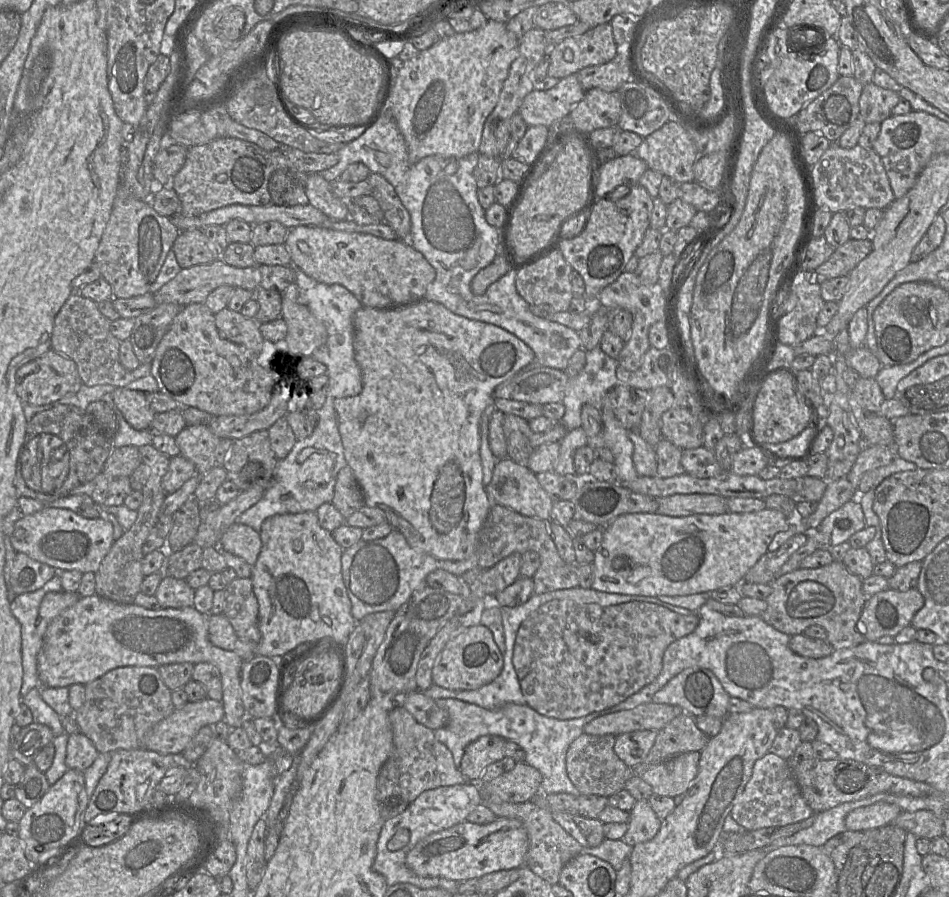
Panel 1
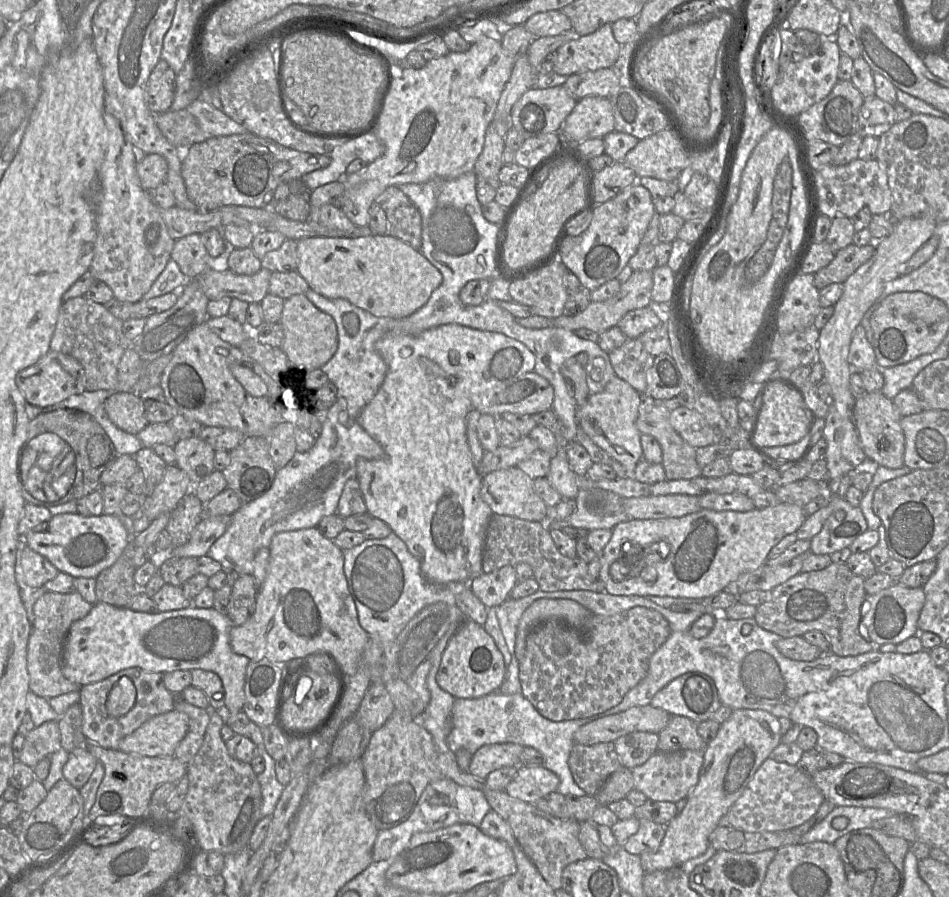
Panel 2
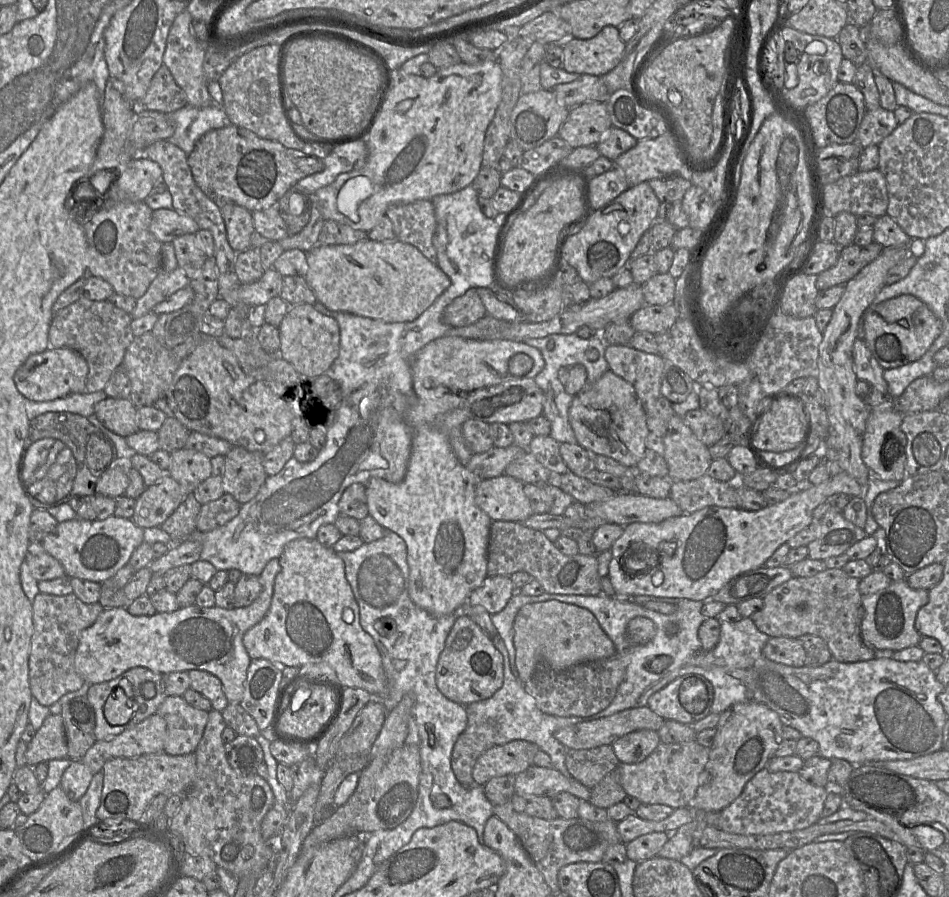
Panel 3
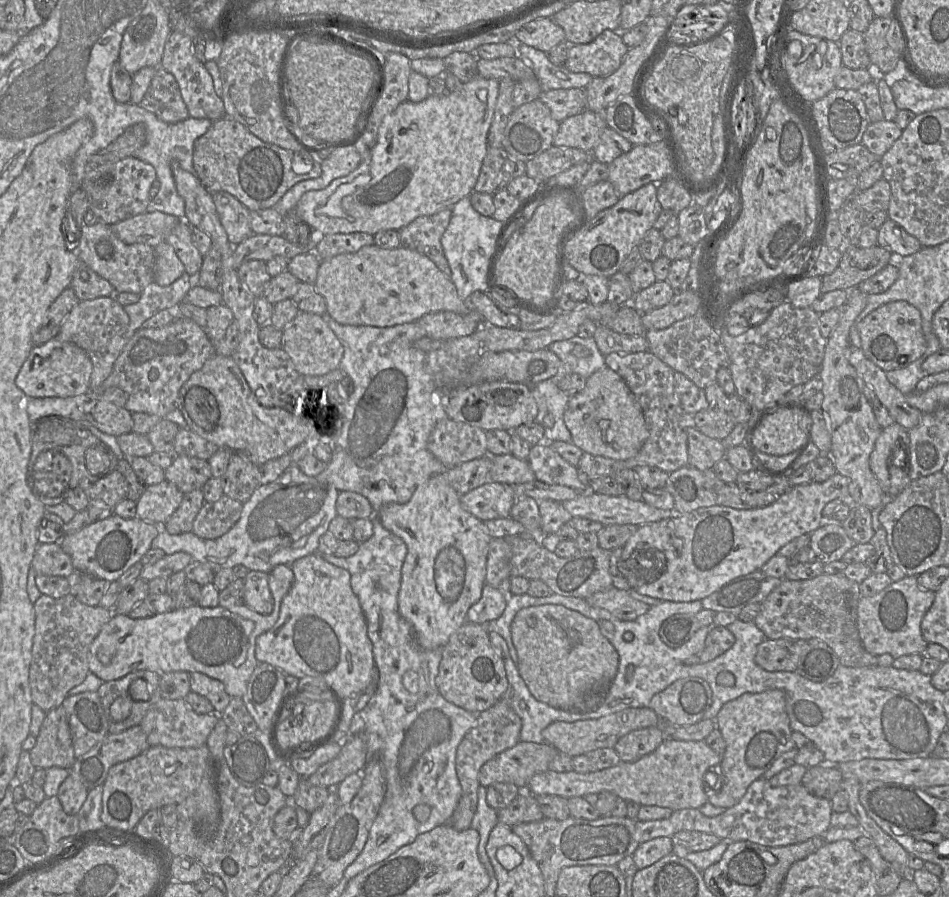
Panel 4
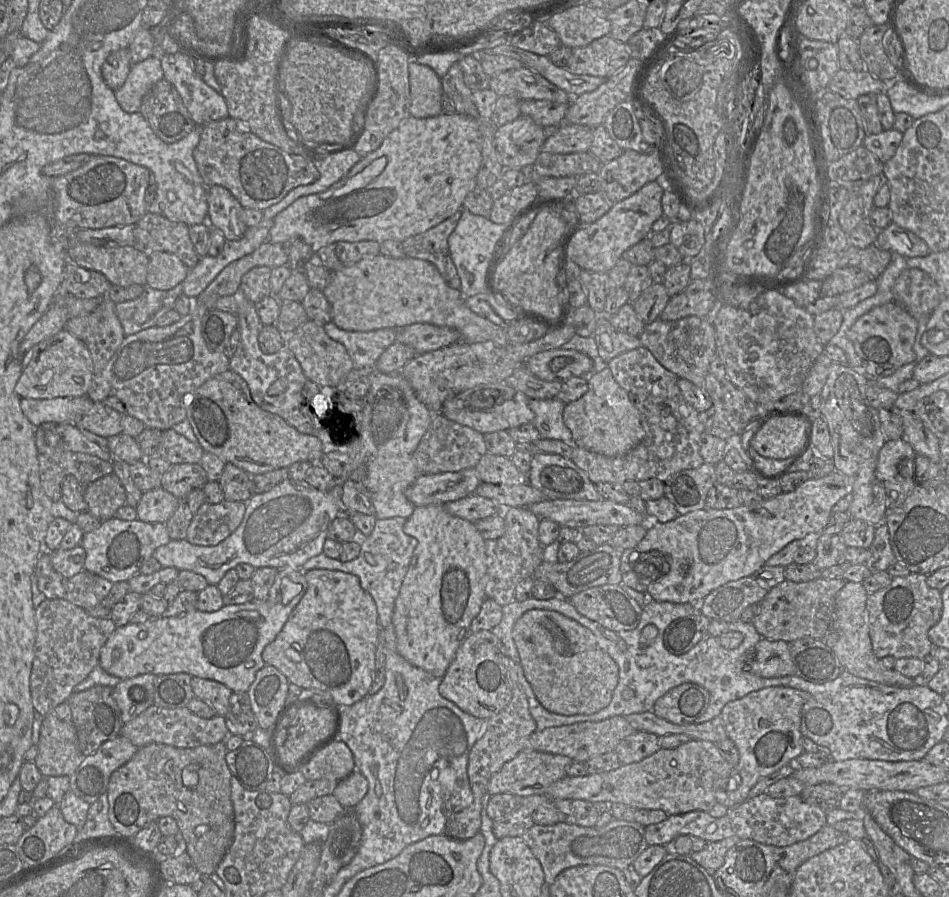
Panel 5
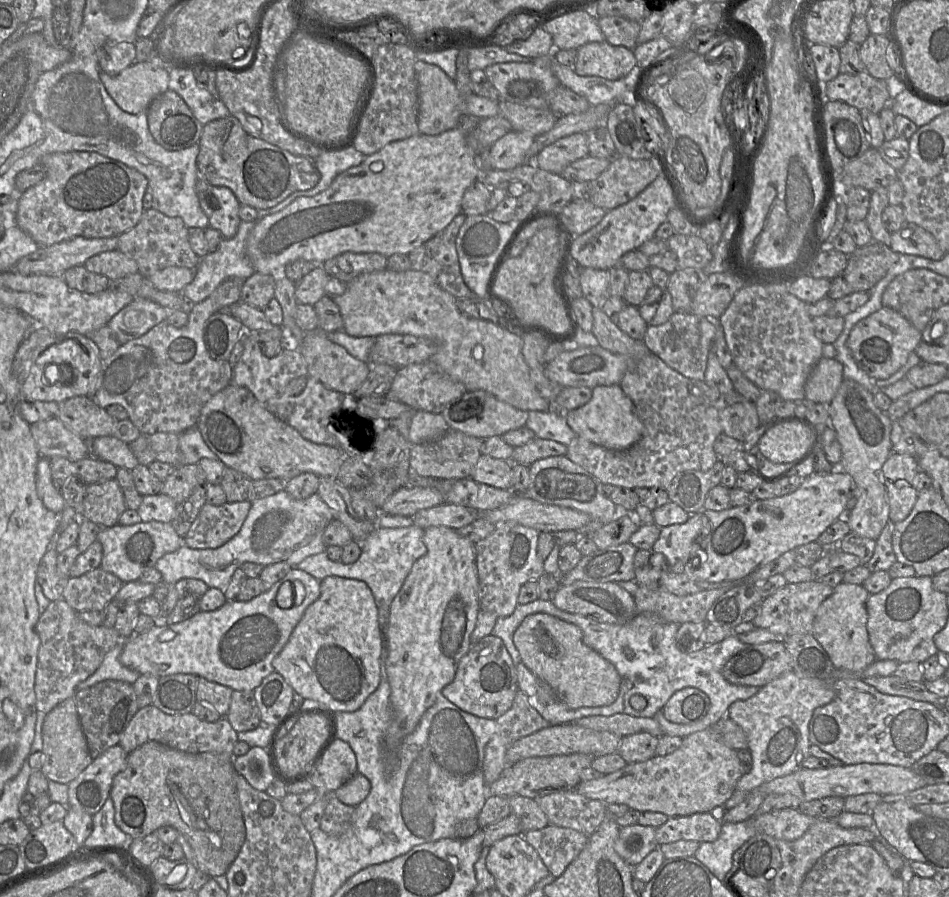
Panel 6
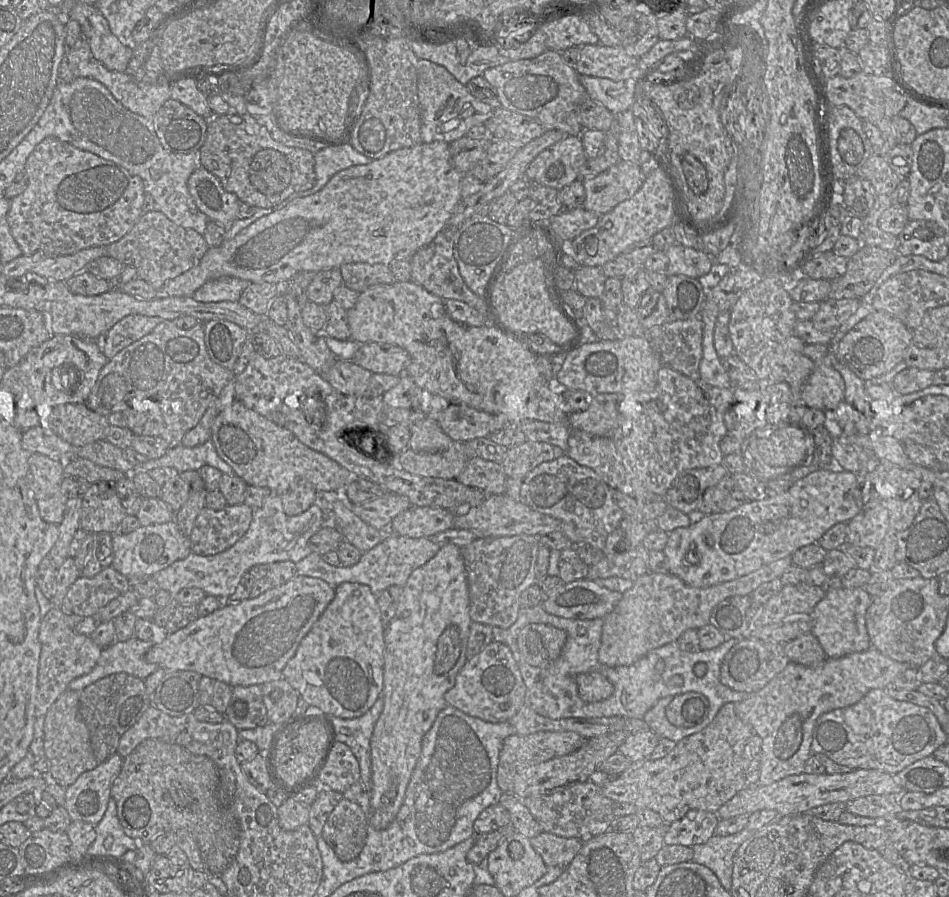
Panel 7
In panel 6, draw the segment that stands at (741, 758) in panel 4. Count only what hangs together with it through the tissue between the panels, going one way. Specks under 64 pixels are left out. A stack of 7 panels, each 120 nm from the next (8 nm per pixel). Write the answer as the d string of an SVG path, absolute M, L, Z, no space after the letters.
M791 670L762 686L752 697L729 706L726 716L742 728L752 757L752 767L740 777L736 790L751 792L765 782L802 768L802 762L810 756L810 719L817 707L834 699L833 681L798 676Z

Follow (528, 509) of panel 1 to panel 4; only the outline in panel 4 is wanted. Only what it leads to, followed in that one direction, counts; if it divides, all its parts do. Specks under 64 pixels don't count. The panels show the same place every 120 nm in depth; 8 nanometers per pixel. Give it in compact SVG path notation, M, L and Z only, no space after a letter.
M499 482L483 484L462 495L462 507L482 521L510 517L516 497L512 485Z

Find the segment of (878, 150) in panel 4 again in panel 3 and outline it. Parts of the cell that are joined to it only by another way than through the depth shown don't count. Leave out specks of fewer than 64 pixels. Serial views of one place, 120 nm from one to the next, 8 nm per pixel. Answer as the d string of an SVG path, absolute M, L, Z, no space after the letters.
M882 107L866 110L858 131L858 143L862 148L878 145L898 125L894 111Z

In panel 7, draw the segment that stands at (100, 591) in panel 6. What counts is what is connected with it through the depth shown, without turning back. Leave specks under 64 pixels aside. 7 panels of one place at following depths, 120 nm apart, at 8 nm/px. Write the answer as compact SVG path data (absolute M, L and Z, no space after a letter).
M112 567L91 578L80 576L68 589L62 608L69 614L94 616L113 599L132 588L132 583Z

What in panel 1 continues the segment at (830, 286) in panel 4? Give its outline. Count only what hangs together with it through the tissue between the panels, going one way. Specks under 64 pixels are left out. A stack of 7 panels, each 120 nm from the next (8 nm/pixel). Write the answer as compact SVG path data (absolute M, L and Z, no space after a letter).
M870 238L862 240L849 239L846 243L834 249L830 258L815 271L815 280L822 283L826 280L848 274L871 252Z

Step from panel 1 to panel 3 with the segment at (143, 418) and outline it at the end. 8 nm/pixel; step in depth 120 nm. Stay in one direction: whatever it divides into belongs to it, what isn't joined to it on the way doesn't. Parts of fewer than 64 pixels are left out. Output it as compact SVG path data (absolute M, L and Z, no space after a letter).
M107 397L95 405L94 415L107 429L124 438L139 430L138 408L129 399Z

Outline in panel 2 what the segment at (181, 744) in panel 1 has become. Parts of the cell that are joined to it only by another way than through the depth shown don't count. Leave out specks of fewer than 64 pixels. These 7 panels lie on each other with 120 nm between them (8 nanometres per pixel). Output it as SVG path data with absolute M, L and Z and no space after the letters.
M178 710L154 716L121 739L118 749L143 756L173 756L185 737L189 717Z

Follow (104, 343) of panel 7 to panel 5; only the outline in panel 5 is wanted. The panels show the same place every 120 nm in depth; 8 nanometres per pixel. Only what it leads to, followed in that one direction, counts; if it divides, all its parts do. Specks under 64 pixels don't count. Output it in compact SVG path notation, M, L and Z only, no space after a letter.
M182 283L170 290L159 290L145 285L139 297L117 303L115 311L125 336L155 326L163 314L174 309L176 299L182 294Z

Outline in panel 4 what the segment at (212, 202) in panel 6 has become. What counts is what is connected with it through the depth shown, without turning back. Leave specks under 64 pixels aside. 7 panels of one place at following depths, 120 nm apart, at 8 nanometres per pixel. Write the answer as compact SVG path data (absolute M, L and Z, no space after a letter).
M216 192L212 196L228 240L235 247L252 234L250 211L228 192Z

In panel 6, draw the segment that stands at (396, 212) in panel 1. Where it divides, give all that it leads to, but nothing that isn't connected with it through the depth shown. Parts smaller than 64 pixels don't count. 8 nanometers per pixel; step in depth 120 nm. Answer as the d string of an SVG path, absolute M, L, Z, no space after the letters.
M459 213L443 230L408 254L411 269L429 274L456 299L475 296L464 282L456 250L456 237L466 217Z

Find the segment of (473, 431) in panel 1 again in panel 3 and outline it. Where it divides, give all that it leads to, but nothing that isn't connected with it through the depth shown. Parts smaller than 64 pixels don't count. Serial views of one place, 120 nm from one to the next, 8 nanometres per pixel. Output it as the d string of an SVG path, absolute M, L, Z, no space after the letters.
M443 336L429 342L411 361L412 399L405 411L405 419L414 435L405 477L398 483L371 478L365 485L365 494L368 515L384 529L401 537L406 544L409 598L417 607L435 617L461 612L470 593L480 587L487 577L487 549L492 523L475 503L477 484L454 454L441 428L441 418L461 407L470 392L506 381L535 378L544 366L541 352L522 341L458 336Z

